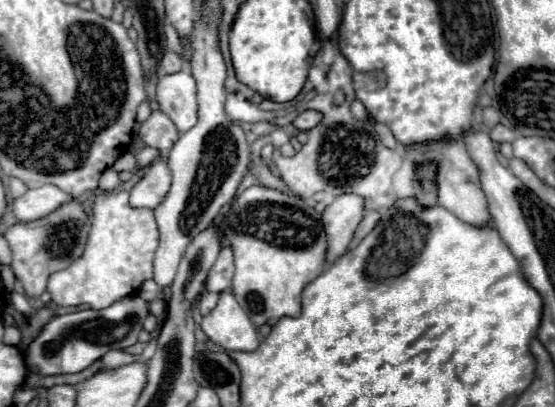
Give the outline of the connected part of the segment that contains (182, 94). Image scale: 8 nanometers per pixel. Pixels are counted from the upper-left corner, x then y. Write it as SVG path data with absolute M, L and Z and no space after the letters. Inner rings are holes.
M189 71L163 75L157 83L157 101L179 133L189 131L197 123L197 87Z

